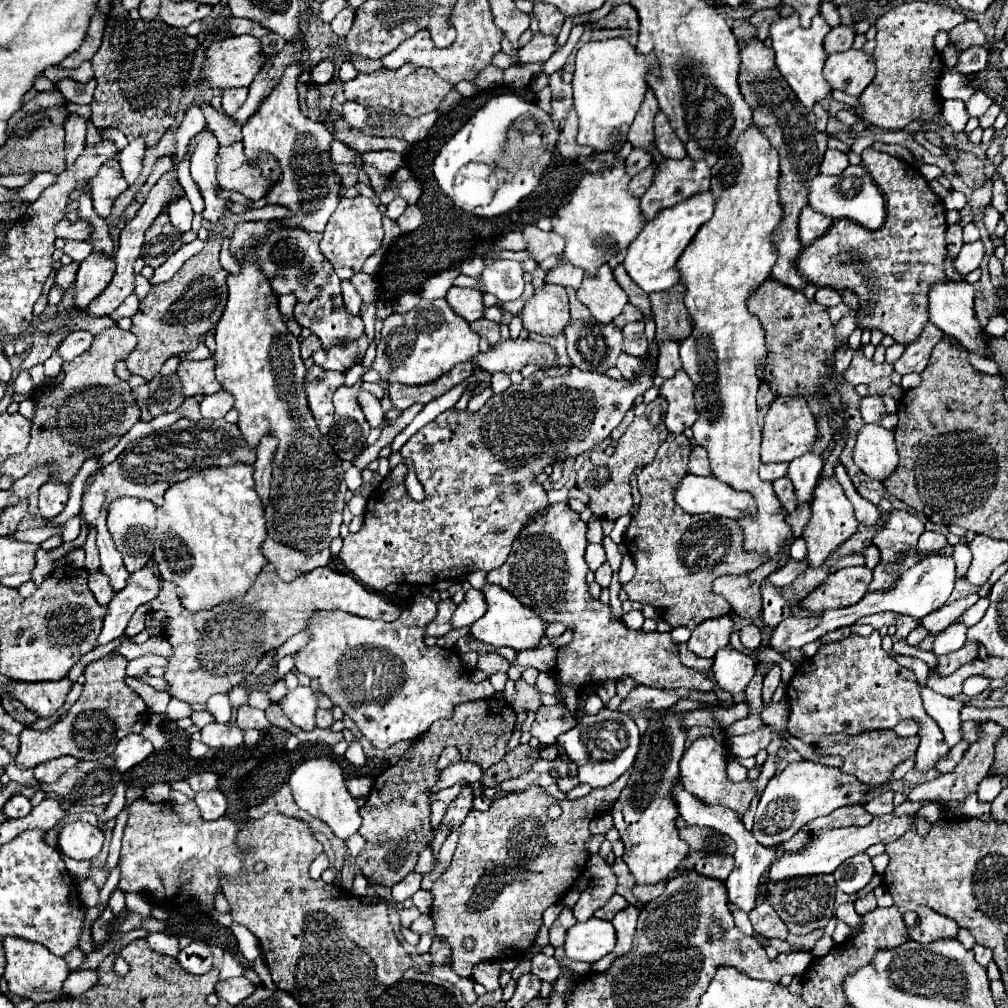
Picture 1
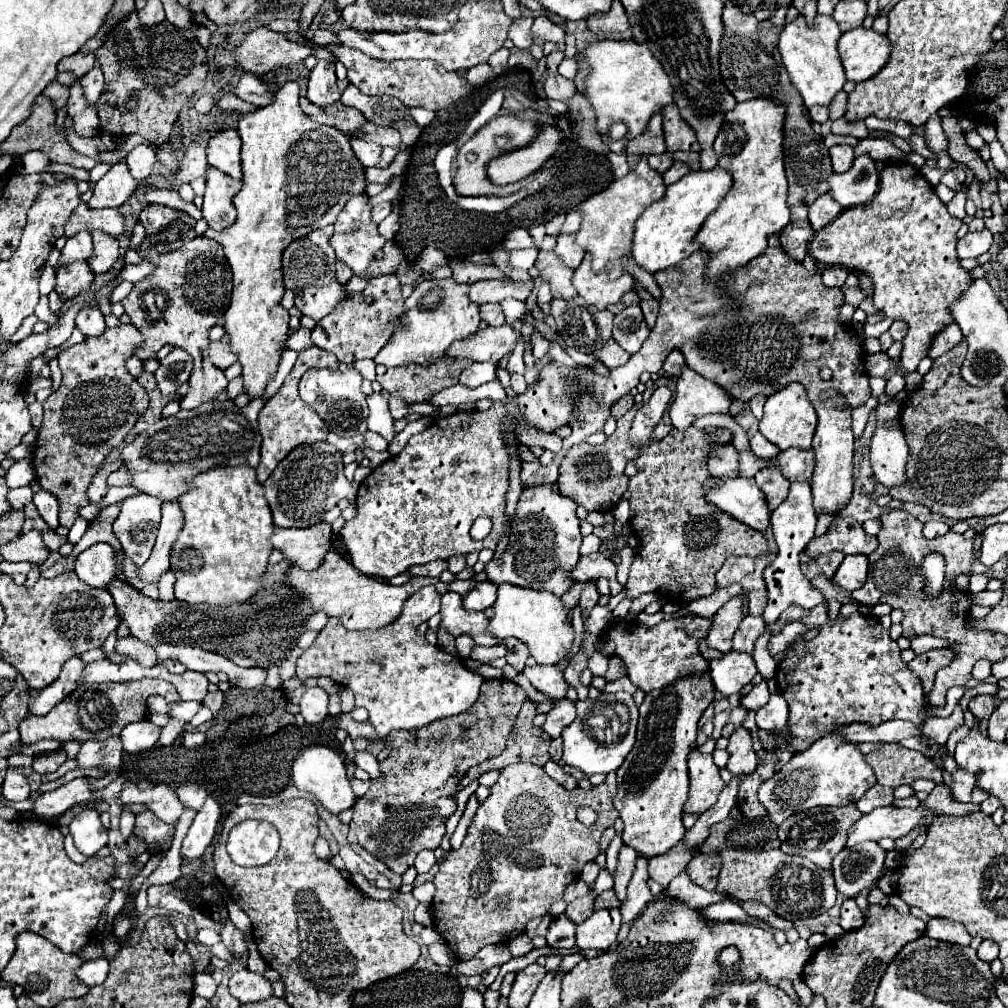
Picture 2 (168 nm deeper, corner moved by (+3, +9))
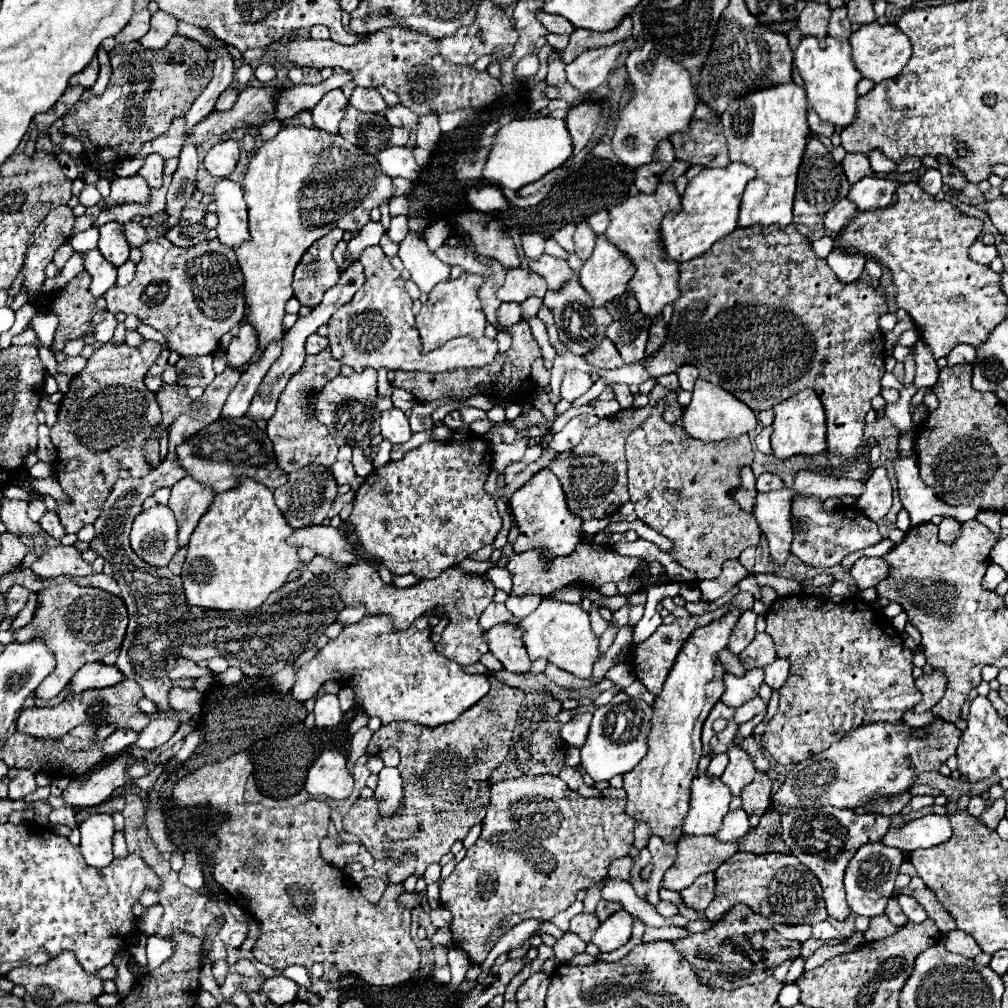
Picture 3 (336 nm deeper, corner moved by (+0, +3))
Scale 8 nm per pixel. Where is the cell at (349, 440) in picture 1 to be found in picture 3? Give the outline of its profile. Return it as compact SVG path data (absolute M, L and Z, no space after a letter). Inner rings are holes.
M364 369L350 377L334 377L320 393L316 403L316 419L328 427L338 445L368 449L370 441L380 433L380 411L376 407L376 371Z

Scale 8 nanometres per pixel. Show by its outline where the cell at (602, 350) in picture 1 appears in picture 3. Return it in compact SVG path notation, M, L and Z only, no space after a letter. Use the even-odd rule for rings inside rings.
M572 277L572 281L562 285L558 291L548 291L544 295L544 305L554 313L560 341L576 355L586 355L596 349L596 345L600 345L600 341L606 337L606 327L612 323L606 307L594 307L592 297L578 285L578 277Z

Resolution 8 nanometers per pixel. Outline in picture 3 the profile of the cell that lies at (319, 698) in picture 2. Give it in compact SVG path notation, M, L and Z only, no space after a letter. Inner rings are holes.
M320 695L314 705L318 727L336 727L342 721L342 709L336 695Z

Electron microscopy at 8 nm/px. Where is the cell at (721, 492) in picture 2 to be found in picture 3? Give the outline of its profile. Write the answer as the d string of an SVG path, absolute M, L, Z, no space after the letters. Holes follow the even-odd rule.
M792 489L768 491L756 495L754 517L770 545L770 561L784 565L794 539L792 529Z

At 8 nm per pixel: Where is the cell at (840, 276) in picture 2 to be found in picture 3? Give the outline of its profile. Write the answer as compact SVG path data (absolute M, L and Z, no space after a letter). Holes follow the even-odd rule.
M834 249L826 257L826 261L832 267L832 271L838 275L838 279L844 283L856 281L864 269L864 263L866 263L866 259L860 253L844 253L842 249Z

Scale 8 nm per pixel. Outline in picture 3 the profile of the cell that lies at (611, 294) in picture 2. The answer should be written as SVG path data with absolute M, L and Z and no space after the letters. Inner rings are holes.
M598 235L592 257L580 269L580 285L592 295L594 305L602 307L604 303L612 301L614 297L620 297L626 291L626 285L632 279L632 275L634 275L634 265L630 263L630 259L620 249L616 249L616 245L608 243L604 235Z

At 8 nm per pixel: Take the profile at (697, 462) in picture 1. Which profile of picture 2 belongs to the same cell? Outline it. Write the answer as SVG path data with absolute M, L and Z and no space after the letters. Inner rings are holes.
M717 445L709 451L709 459L707 459L707 467L711 475L719 475L719 477L737 477L737 451L735 447L729 445Z

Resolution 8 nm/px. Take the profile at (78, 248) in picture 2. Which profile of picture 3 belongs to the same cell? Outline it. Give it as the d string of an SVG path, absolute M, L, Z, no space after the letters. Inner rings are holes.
M98 249L84 253L86 261L86 271L92 275L90 283L90 293L94 297L102 297L112 285L116 285L116 267L108 263Z

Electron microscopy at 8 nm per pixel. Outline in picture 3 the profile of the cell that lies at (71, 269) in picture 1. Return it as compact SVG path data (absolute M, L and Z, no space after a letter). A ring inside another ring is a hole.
M82 271L52 299L50 311L58 315L56 339L50 347L52 351L62 351L68 341L92 333L92 309L96 307L96 299L88 287L90 277Z

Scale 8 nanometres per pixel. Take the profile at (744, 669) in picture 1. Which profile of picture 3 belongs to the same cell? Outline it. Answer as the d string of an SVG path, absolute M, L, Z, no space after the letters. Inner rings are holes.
M750 669L744 677L736 677L736 675L728 673L724 677L724 683L726 683L726 691L720 697L720 701L730 707L740 707L758 695L760 685L764 683L764 671Z

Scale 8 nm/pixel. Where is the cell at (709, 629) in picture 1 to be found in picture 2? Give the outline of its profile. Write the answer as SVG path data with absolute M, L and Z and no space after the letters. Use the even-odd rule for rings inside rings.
M735 597L731 601L727 601L713 617L711 617L711 629L705 637L705 641L709 643L709 647L721 651L721 653L729 653L731 651L731 639L739 627L743 619L741 613L741 597Z

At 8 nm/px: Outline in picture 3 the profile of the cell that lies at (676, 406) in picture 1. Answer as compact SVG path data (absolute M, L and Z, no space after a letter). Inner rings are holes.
M704 379L696 381L692 401L684 409L682 421L684 421L686 433L692 435L694 439L702 439L702 441L722 441L728 437L740 437L758 427L758 419L752 409L744 407L740 399L732 397L732 393L728 393L720 385L712 385Z

